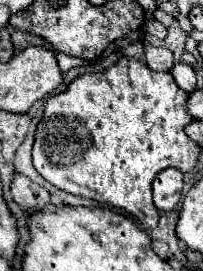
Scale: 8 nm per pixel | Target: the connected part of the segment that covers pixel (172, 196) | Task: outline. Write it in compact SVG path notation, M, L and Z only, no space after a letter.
M175 168L163 170L153 180L153 202L159 210L169 212L177 210L181 202L181 190L183 190L183 174Z

